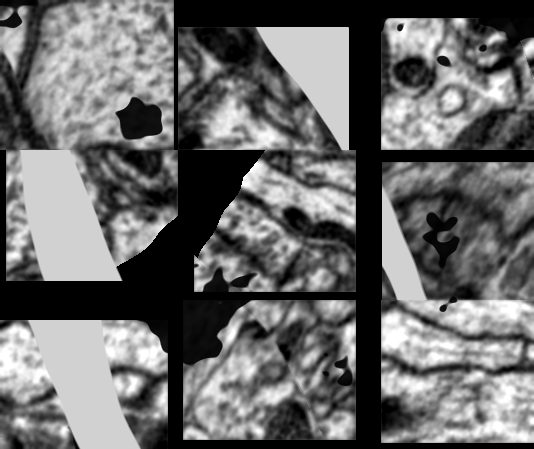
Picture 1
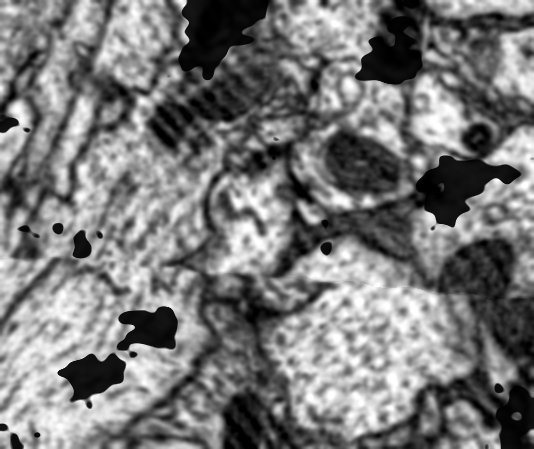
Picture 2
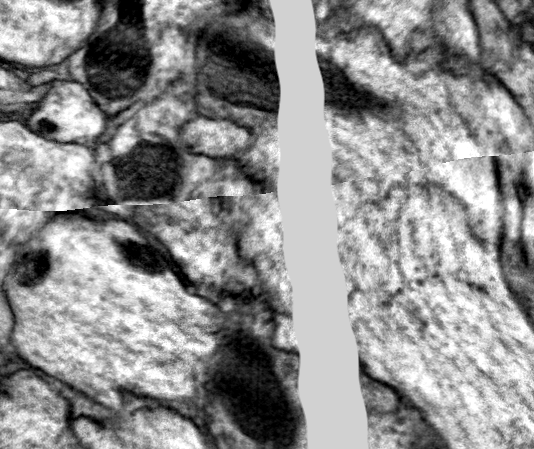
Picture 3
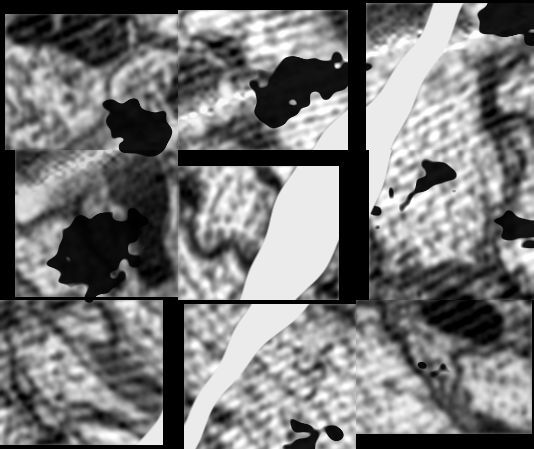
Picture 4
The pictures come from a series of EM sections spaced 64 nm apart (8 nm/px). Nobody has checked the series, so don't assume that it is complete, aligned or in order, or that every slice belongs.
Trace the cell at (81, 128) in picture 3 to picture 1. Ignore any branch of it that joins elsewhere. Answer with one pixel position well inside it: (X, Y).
(412, 37)

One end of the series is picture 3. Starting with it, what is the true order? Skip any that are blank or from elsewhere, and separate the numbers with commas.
3, 4, 2, 1

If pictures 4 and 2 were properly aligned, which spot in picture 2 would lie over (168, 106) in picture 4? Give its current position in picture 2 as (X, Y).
(337, 131)

